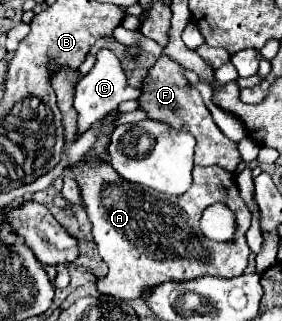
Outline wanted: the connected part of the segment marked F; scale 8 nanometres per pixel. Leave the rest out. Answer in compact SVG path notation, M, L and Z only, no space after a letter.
M161 56L155 62L155 66L149 70L149 76L147 76L145 84L143 84L143 94L139 98L139 104L147 110L149 118L161 120L161 122L165 122L169 126L185 128L185 130L189 130L195 136L195 140L197 140L195 164L197 166L221 166L227 172L235 172L237 164L241 160L237 144L231 142L217 128L217 124L213 122L213 116L207 110L201 94L197 90L195 90L195 94L189 92L189 82L183 78L181 72L183 72L183 68L177 62L173 62L167 56Z

